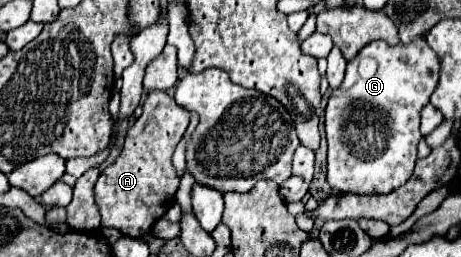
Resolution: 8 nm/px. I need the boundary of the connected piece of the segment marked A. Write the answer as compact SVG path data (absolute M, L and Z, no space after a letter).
M149 92L147 94L147 100L143 104L143 114L129 128L125 146L123 146L119 158L103 170L103 174L99 176L99 180L95 184L95 200L101 208L101 218L103 218L101 226L117 228L127 236L139 238L139 236L147 234L161 216L165 216L165 212L175 202L175 192L179 186L179 178L173 170L171 156L173 156L179 140L183 138L187 126L189 126L189 112L183 110L181 106L177 106L175 100L167 92Z

